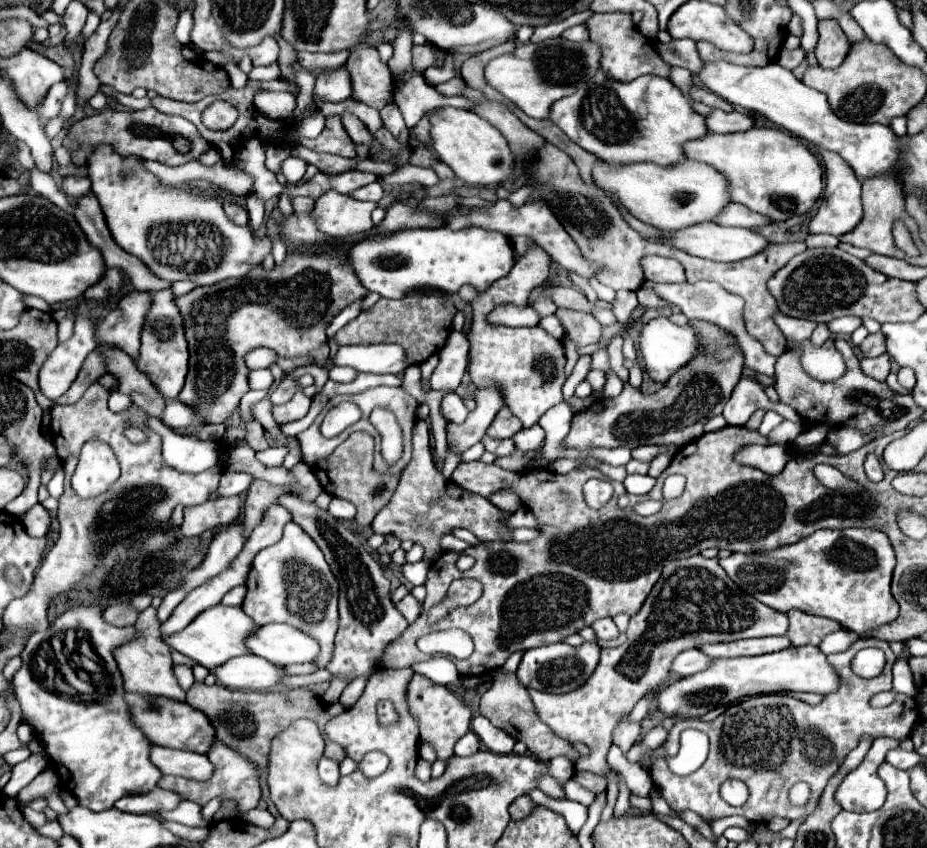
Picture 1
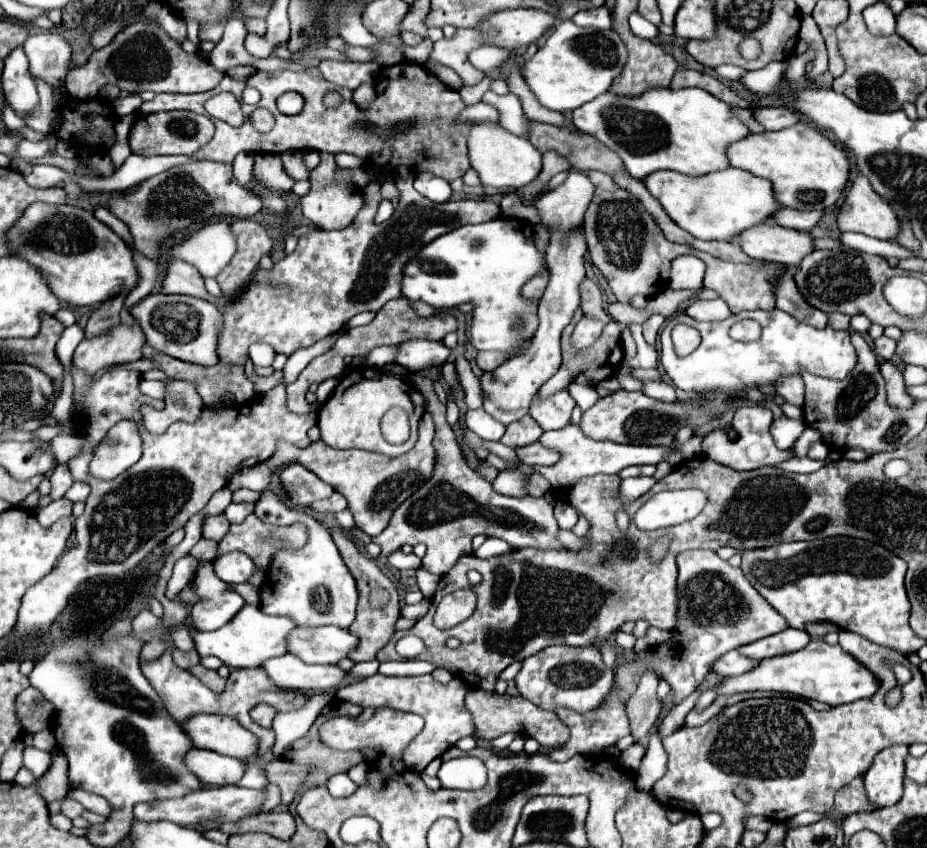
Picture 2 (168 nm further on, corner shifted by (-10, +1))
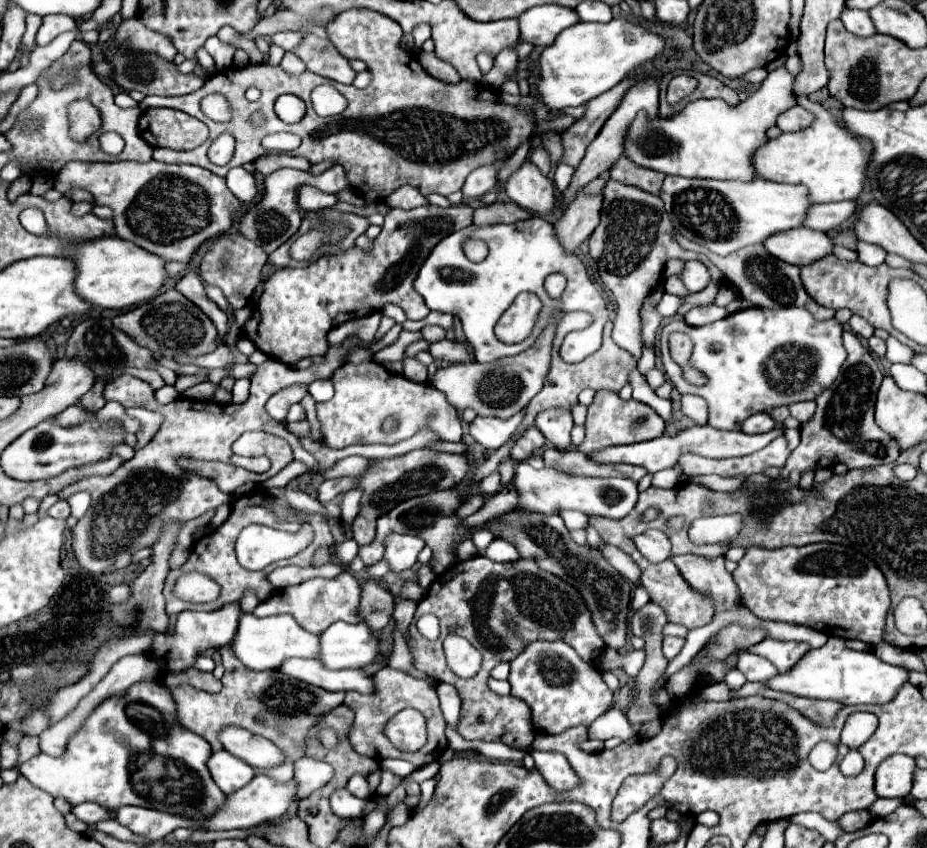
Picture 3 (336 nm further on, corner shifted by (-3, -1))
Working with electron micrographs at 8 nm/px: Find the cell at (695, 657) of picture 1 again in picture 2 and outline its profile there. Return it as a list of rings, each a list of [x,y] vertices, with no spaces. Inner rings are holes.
[[[728,651],[728,655],[720,657],[716,661],[716,667],[714,671],[724,675],[724,677],[732,677],[732,675],[742,675],[742,673],[748,673],[750,669],[754,669],[758,665],[758,661],[750,659],[750,657],[744,657],[740,655],[738,651]]]

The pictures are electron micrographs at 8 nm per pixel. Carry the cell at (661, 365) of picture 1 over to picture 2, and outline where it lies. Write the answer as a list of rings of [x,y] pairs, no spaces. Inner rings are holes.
[[[772,309],[772,311],[742,311],[738,315],[730,315],[728,319],[720,321],[720,323],[698,323],[694,319],[690,319],[686,313],[678,313],[676,317],[668,319],[664,331],[660,333],[660,345],[662,345],[662,365],[666,369],[666,373],[670,375],[670,379],[674,381],[676,387],[684,389],[684,391],[694,391],[694,393],[734,393],[734,395],[742,395],[746,389],[752,387],[762,387],[762,385],[776,385],[782,377],[786,375],[800,375],[802,371],[810,371],[812,375],[818,377],[826,377],[826,379],[844,379],[852,367],[856,365],[856,351],[850,343],[850,333],[848,331],[836,331],[832,327],[824,327],[824,329],[816,329],[804,321],[794,319],[792,315],[780,311],[780,309]],[[742,319],[754,319],[762,325],[762,337],[754,343],[740,343],[734,341],[728,335],[728,329],[732,327],[732,323],[742,321]],[[676,323],[686,323],[694,329],[700,331],[702,335],[702,343],[700,347],[690,355],[690,357],[678,357],[674,353],[674,345],[670,339],[670,331]]]

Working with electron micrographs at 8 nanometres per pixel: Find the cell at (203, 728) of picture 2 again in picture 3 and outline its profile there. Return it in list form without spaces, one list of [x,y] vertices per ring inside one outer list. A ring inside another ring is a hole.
[[[229,725],[229,729],[221,729],[219,741],[225,751],[255,769],[263,771],[265,767],[275,767],[283,763],[283,753],[269,739],[253,735],[241,727]]]

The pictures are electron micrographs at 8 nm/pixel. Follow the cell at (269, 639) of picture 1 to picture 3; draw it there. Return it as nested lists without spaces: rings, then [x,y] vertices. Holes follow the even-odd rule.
[[[337,621],[319,637],[319,661],[329,669],[361,669],[379,653],[379,641],[363,623],[349,625]]]

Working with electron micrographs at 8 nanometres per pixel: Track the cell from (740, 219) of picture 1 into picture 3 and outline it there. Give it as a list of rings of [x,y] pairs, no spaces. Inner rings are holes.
[[[839,201],[839,203],[823,203],[823,205],[811,205],[809,213],[805,215],[805,227],[817,229],[817,231],[829,231],[839,227],[847,217],[855,213],[857,205],[855,201]]]

